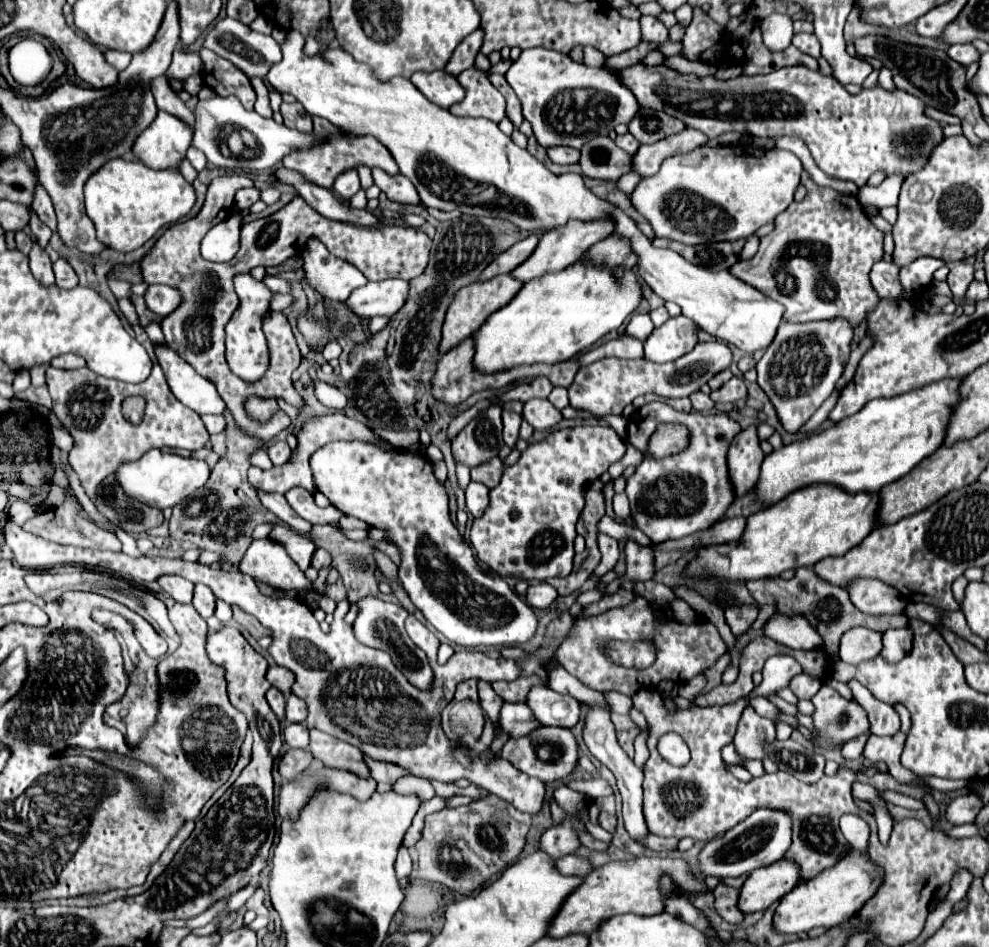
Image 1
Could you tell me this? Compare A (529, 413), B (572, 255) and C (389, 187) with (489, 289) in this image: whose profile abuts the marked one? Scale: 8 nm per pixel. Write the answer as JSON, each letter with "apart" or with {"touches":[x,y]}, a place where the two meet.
{"A":"apart","B":{"touches":[516,277]},"C":"apart"}

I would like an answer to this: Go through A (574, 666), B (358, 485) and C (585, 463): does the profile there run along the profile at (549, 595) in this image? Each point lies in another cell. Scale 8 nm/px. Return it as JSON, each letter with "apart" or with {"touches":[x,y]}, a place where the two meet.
{"A":"apart","B":{"touches":[529,604]},"C":{"touches":[537,581]}}

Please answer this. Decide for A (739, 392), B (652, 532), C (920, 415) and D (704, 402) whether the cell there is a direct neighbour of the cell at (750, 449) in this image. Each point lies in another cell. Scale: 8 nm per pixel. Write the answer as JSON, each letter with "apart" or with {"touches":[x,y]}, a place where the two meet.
{"A":"apart","B":{"touches":[727,466]},"C":{"touches":[759,474]},"D":"apart"}

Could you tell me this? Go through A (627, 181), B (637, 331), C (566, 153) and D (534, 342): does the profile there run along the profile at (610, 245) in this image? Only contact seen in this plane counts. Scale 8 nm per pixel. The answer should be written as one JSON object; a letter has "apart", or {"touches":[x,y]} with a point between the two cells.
{"A":"apart","B":"apart","C":"apart","D":{"touches":[599,263]}}

